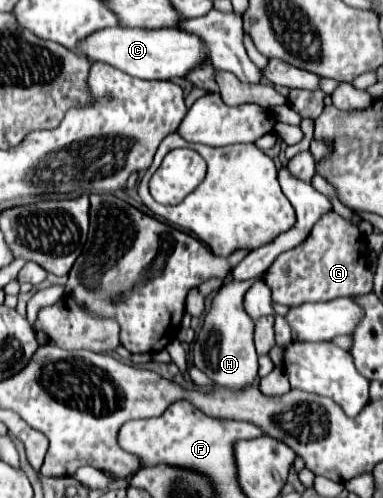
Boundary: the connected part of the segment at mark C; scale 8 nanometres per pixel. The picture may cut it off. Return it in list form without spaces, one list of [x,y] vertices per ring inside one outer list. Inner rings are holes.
[[[104,28],[86,36],[80,46],[80,54],[84,54],[90,62],[110,64],[130,76],[142,80],[170,80],[182,78],[190,70],[194,70],[202,60],[208,58],[208,48],[194,36],[176,30],[176,28],[160,28],[160,30],[144,30],[144,28]]]

